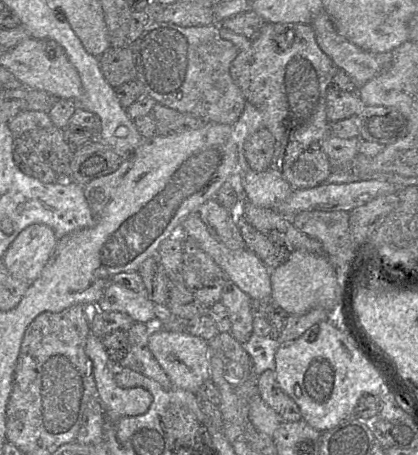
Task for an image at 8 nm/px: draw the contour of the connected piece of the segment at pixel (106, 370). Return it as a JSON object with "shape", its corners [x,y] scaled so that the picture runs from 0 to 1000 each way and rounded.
{"shape":[[[218,727],[203,774],[218,791],[232,875],[244,888],[251,921],[282,923],[349,908],[366,881],[361,864],[342,851],[289,853],[278,844],[273,826],[280,802],[256,778],[242,743],[218,734]]]}

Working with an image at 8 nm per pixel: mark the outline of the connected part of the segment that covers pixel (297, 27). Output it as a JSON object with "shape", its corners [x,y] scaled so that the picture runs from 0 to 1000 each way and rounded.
{"shape":[[[639,48],[624,64],[622,75],[600,88],[596,105],[574,110],[550,143],[550,163],[562,185],[574,193],[589,224],[603,229],[627,253],[629,279],[648,290],[658,305],[656,341],[644,374],[656,376],[684,396],[703,415],[737,415],[756,411],[780,398],[797,376],[785,343],[770,330],[773,312],[792,297],[789,275],[780,255],[780,204],[794,189],[799,167],[809,156],[799,136],[768,110],[756,92],[751,66],[742,53],[713,51],[648,51]]]}

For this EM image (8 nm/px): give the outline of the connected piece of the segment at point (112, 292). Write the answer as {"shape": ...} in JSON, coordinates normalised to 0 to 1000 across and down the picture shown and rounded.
{"shape":[[[266,622],[230,666],[242,684],[275,684],[306,690],[323,708],[371,712],[368,666],[347,642],[321,642],[292,626]]]}

